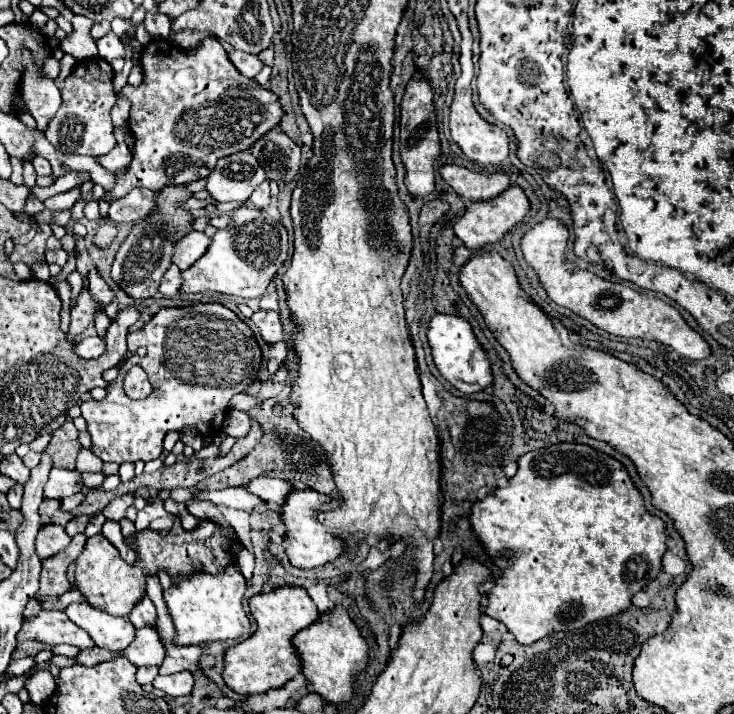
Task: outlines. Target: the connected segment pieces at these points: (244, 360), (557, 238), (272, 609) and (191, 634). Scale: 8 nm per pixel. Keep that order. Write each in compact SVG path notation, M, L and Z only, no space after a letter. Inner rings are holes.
M214 302L184 308L160 308L158 314L154 314L144 328L128 334L128 350L136 352L140 346L148 350L146 356L130 356L126 360L126 364L118 372L118 378L108 386L108 396L104 400L82 402L80 406L92 436L92 450L104 462L122 464L128 460L148 462L160 458L164 436L170 430L180 432L184 428L194 428L200 436L216 436L224 426L224 418L230 410L230 400L236 394L244 392L258 378L258 370L262 364L262 350L250 326L236 312L232 312L224 304ZM134 364L140 364L144 368L152 384L152 392L142 400L132 400L124 392L124 376Z
M548 218L540 224L536 224L532 230L528 230L522 238L522 252L524 258L530 262L530 266L538 272L540 282L544 284L548 296L564 306L570 308L572 312L580 314L582 318L590 320L598 328L624 336L624 338L646 338L646 340L658 340L662 344L672 346L678 354L690 360L702 360L710 356L710 344L696 332L692 330L686 320L680 316L680 312L670 306L668 302L648 296L644 292L634 290L628 284L620 282L608 282L594 272L578 268L572 260L566 258L568 250L568 238L570 232L562 220Z
M282 586L250 598L250 612L256 620L256 632L248 640L228 648L224 656L224 680L234 692L244 696L282 688L288 680L302 672L300 656L292 646L292 638L320 618L310 594L306 594L304 588L292 586Z
M234 564L218 576L198 572L186 578L172 578L172 582L172 588L164 592L164 600L178 632L174 640L178 646L208 644L214 640L234 640L252 630L250 620L242 608L246 580Z

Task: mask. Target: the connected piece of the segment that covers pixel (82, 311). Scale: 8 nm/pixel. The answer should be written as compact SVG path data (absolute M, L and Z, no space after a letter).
M82 288L80 296L76 298L74 306L72 306L72 322L70 322L70 332L68 332L68 338L74 340L76 334L84 332L88 328L90 322L94 322L96 314L102 312L102 304L92 296L90 288Z

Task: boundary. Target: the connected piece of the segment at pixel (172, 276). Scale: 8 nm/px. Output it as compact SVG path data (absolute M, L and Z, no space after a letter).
M178 266L168 268L168 272L162 278L160 292L162 296L168 296L168 298L176 298L180 294L180 268Z

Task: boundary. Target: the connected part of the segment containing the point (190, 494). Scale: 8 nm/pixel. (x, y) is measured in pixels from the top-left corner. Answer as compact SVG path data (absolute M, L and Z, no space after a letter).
M192 486L192 488L176 488L176 490L172 490L172 498L176 502L186 502L186 500L194 498L198 492L200 492L198 486Z

